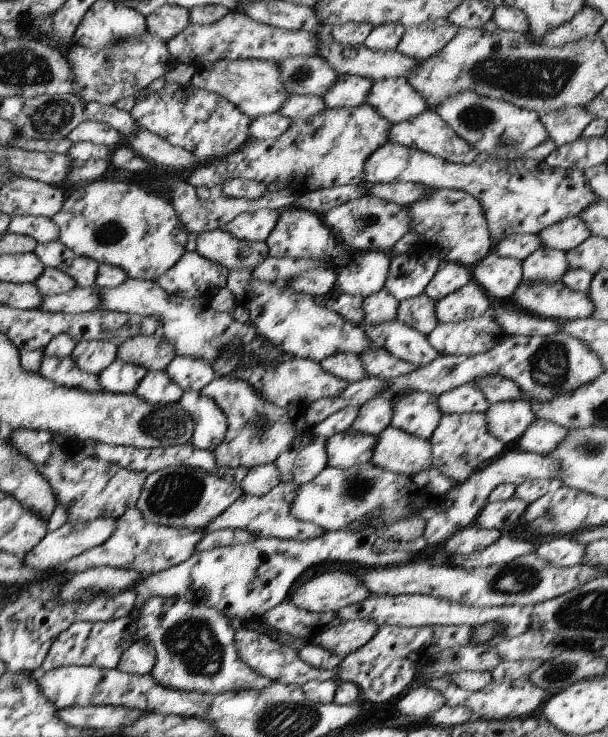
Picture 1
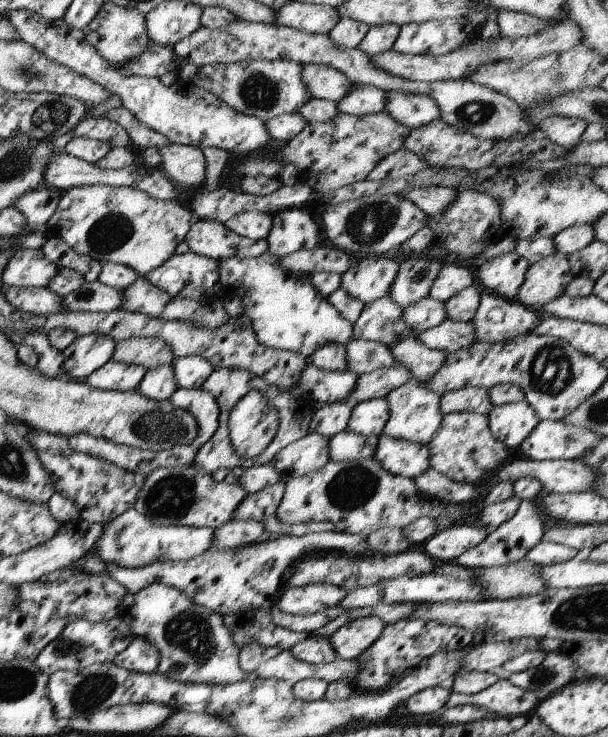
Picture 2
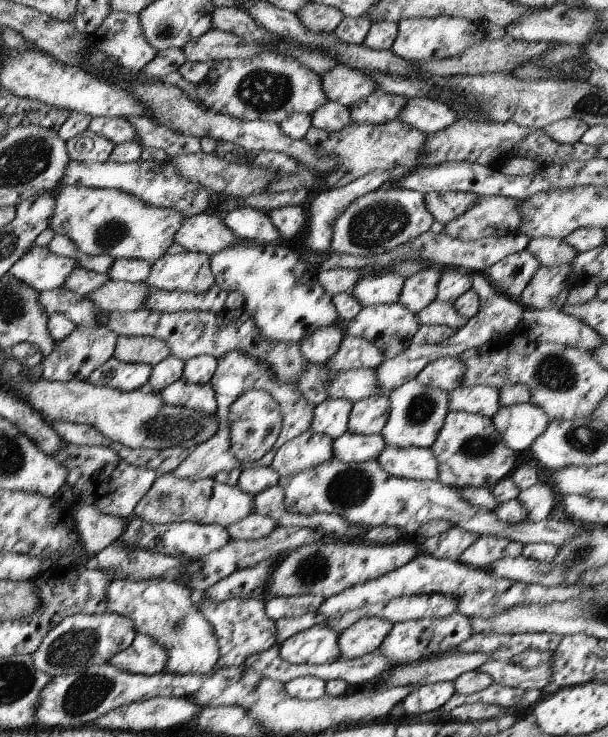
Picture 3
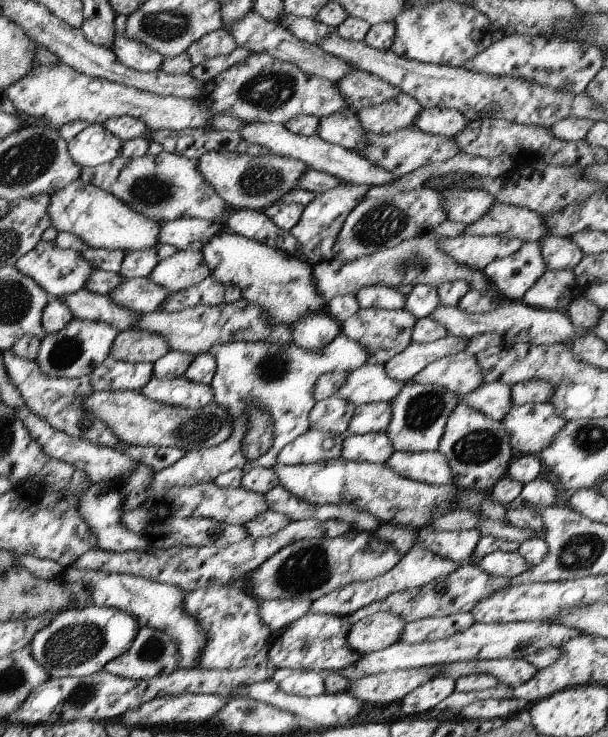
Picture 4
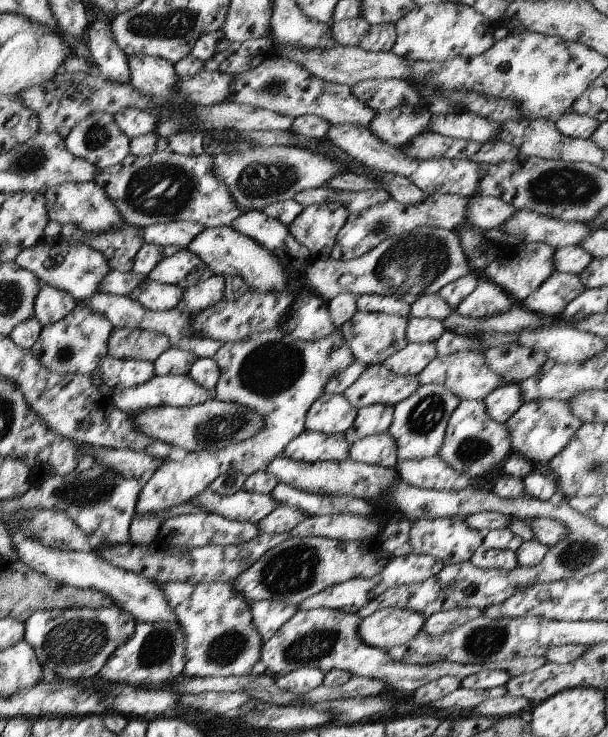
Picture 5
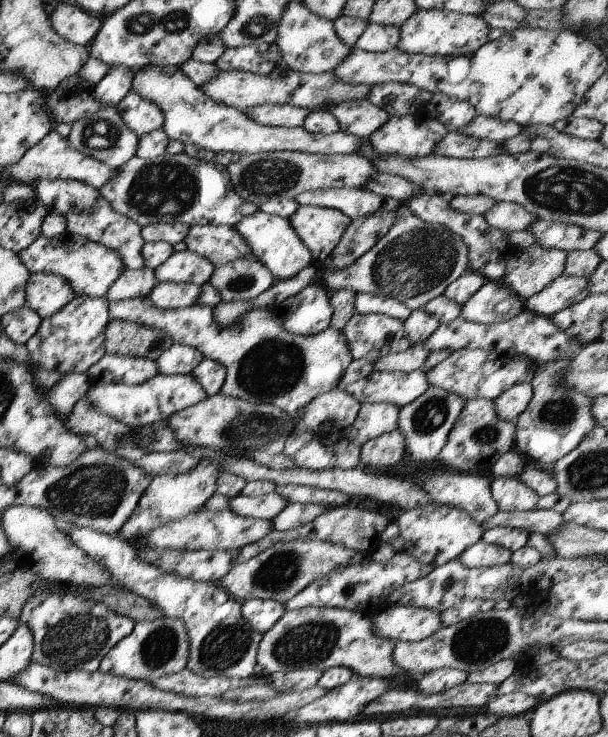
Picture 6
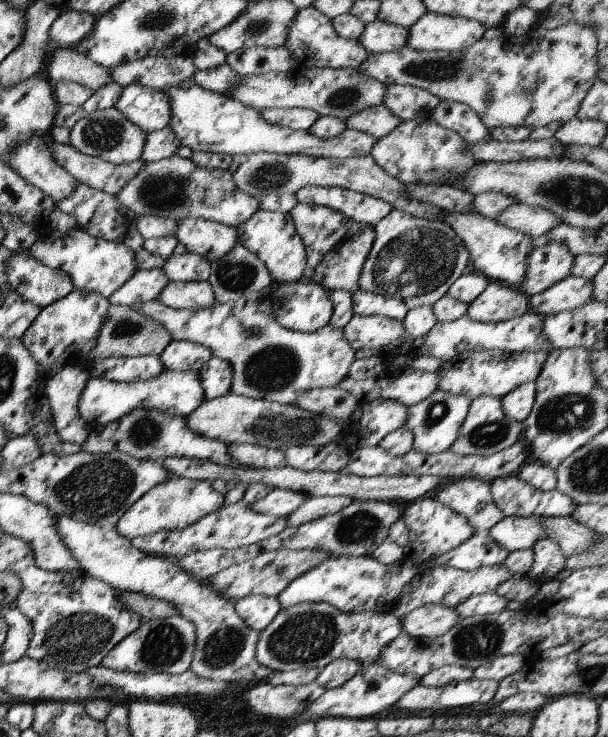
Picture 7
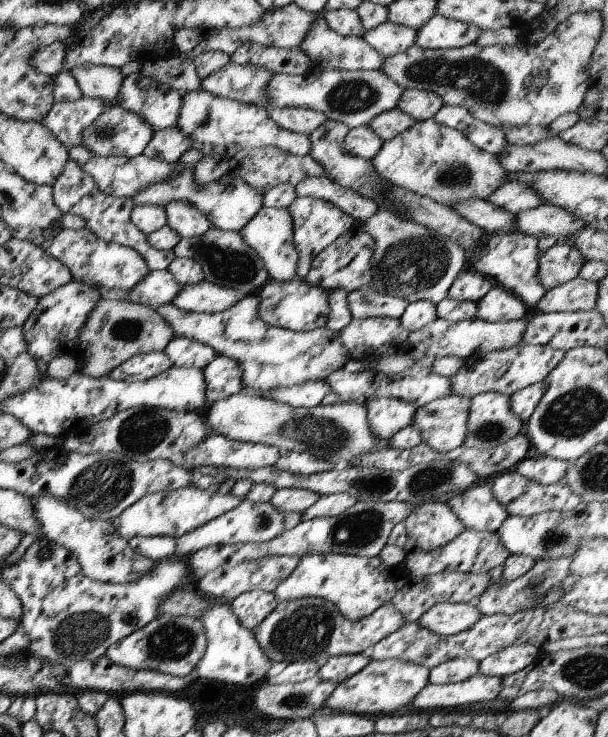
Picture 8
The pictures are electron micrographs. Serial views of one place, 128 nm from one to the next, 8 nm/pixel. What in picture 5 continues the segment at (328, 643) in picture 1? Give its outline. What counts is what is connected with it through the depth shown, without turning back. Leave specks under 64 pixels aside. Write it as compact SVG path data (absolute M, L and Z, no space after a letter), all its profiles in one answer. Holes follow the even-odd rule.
M389 605L362 618L357 634L363 644L386 651L419 634L424 620L421 614Z

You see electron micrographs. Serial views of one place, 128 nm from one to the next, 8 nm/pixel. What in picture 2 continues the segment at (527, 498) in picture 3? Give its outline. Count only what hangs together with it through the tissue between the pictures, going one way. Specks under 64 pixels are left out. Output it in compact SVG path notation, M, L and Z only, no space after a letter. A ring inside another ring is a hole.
M539 499L533 501L521 501L515 514L492 530L475 548L469 548L460 554L455 564L461 565L467 569L500 567L509 563L514 563L524 558L529 549L533 548L544 535L543 522L541 521L541 510Z

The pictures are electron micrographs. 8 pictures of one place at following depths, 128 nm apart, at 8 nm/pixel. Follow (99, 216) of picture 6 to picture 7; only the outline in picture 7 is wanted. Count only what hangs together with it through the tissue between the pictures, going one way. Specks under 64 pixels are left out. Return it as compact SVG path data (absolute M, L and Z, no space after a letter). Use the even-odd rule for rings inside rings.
M78 183L72 193L58 203L55 203L61 212L71 214L75 219L75 229L81 229L93 238L124 244L134 252L134 261L137 269L159 269L165 259L149 254L143 247L144 241L136 229L136 216L127 207L117 202L110 194L98 191L83 183Z

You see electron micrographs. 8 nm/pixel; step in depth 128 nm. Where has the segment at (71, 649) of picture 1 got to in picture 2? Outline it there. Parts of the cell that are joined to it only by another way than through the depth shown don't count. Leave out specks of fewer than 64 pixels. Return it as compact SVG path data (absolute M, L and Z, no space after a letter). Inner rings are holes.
M118 616L100 623L90 623L84 618L79 619L67 624L61 634L55 640L51 640L35 657L34 663L47 676L56 670L75 670L93 663L111 663L117 654L125 650L134 637L129 626Z

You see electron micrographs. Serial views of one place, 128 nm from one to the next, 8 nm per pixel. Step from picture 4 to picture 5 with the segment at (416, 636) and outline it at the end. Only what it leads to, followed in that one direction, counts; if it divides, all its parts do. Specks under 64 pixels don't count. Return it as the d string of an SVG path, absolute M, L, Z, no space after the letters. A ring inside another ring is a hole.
M475 607L451 608L448 611L439 611L428 616L421 625L420 632L429 636L439 636L444 632L469 622L482 614L482 610Z

